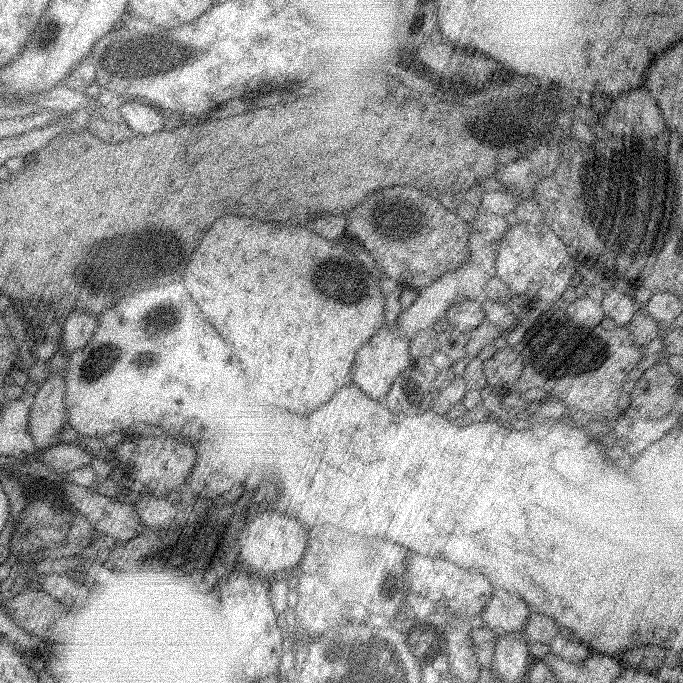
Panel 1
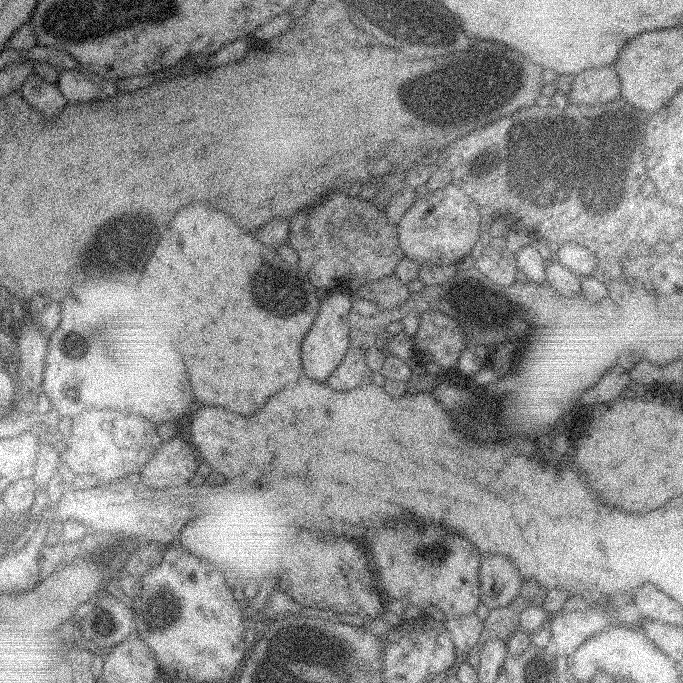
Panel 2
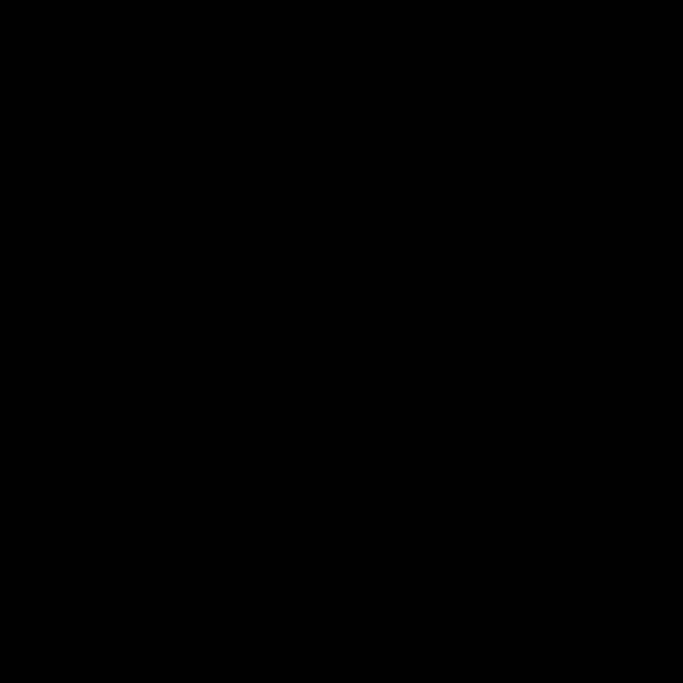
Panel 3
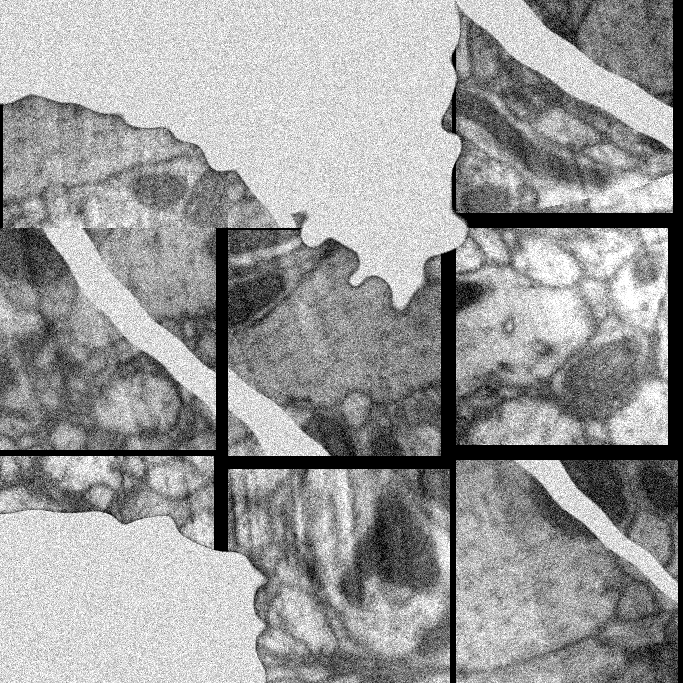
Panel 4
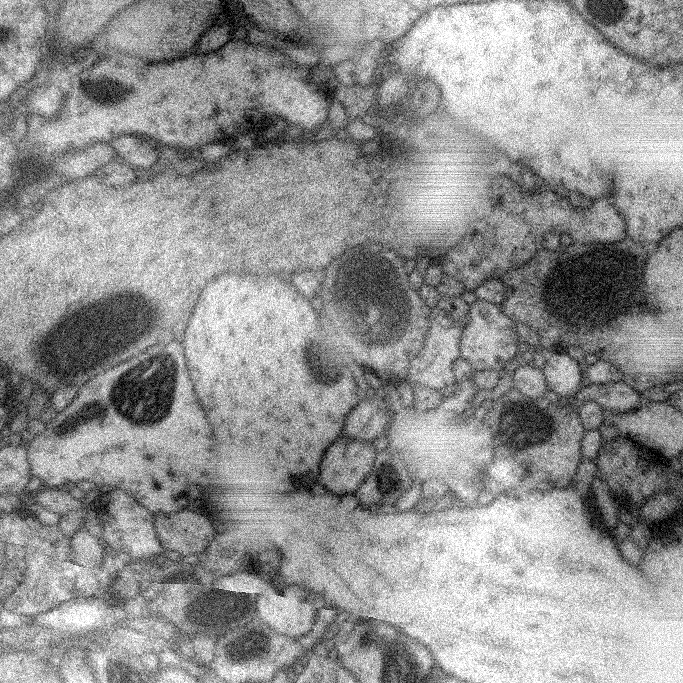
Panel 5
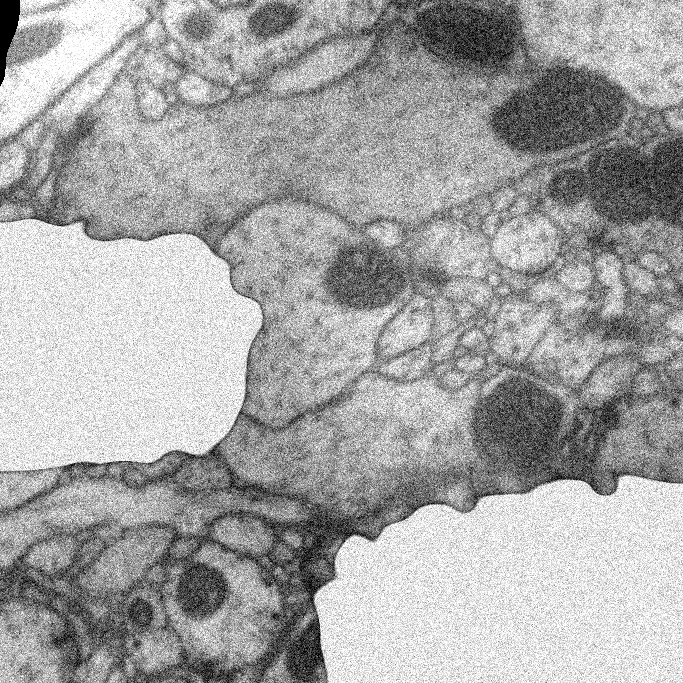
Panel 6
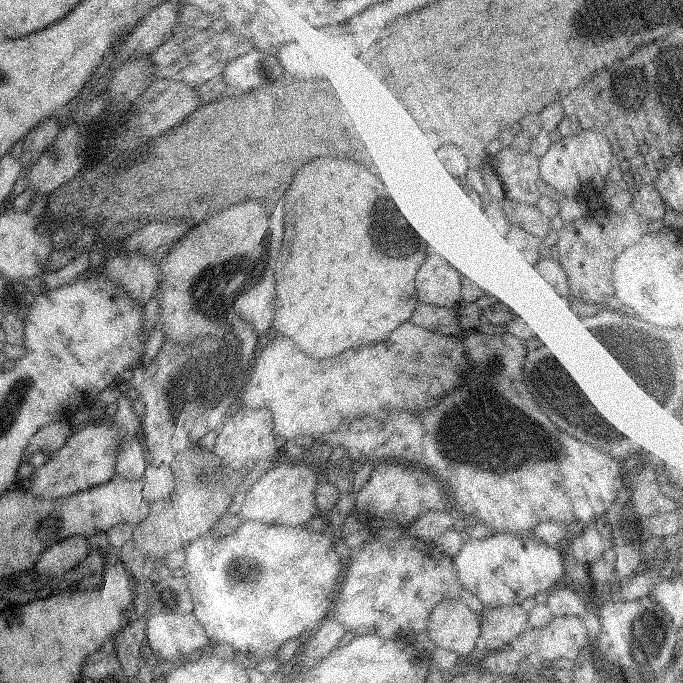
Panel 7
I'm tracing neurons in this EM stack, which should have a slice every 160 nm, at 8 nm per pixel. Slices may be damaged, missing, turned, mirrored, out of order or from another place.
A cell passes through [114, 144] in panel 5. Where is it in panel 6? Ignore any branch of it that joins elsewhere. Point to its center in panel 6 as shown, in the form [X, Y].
[189, 89]

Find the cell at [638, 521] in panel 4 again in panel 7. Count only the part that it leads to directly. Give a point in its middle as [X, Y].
[437, 281]

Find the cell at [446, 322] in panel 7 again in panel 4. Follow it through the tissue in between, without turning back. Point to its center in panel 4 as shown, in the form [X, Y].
[637, 602]

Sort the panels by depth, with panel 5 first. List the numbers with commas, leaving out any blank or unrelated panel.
5, 1, 2, 6, 7, 4

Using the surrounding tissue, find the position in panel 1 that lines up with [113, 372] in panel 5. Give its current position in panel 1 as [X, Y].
[126, 310]

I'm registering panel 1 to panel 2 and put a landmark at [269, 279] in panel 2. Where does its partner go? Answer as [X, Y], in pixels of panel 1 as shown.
[330, 266]

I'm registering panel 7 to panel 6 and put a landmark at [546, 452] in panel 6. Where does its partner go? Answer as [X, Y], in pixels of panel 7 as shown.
[668, 387]

